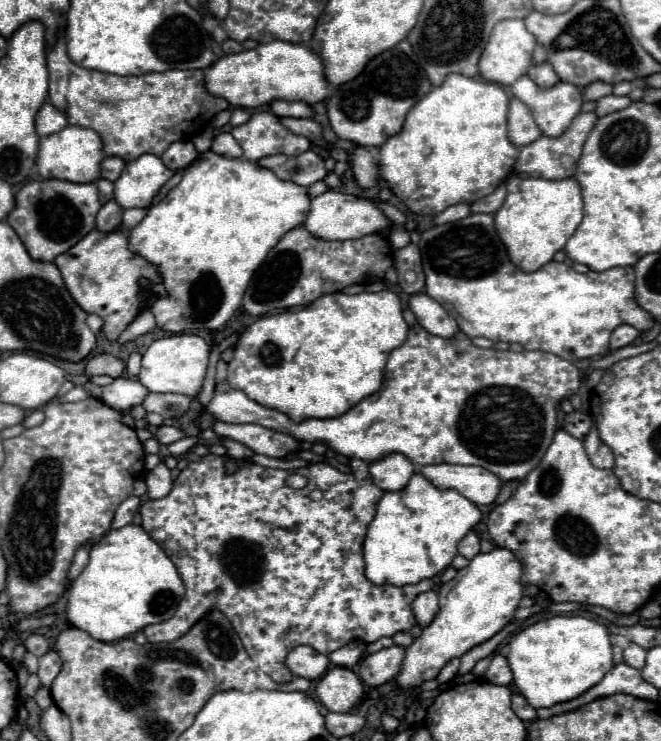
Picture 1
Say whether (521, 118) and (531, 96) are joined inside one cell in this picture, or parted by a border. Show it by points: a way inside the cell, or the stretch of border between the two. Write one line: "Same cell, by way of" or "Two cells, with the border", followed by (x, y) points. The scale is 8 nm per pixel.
Two cells, with the border (516, 98), (528, 106), (538, 128), (542, 131), (542, 135)

